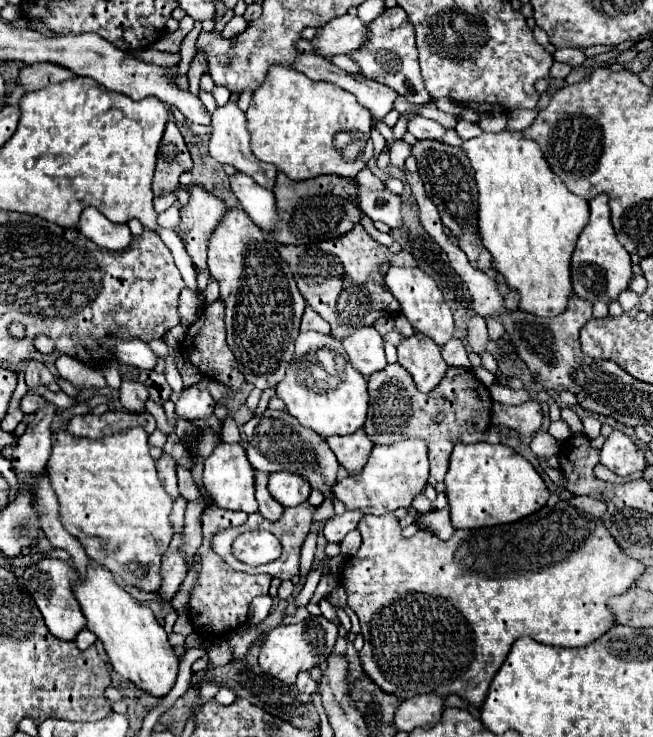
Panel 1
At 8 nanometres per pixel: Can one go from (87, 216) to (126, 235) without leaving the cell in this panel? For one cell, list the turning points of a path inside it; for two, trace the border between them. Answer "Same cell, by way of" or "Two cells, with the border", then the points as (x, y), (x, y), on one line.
Same cell, by way of (107, 224)

